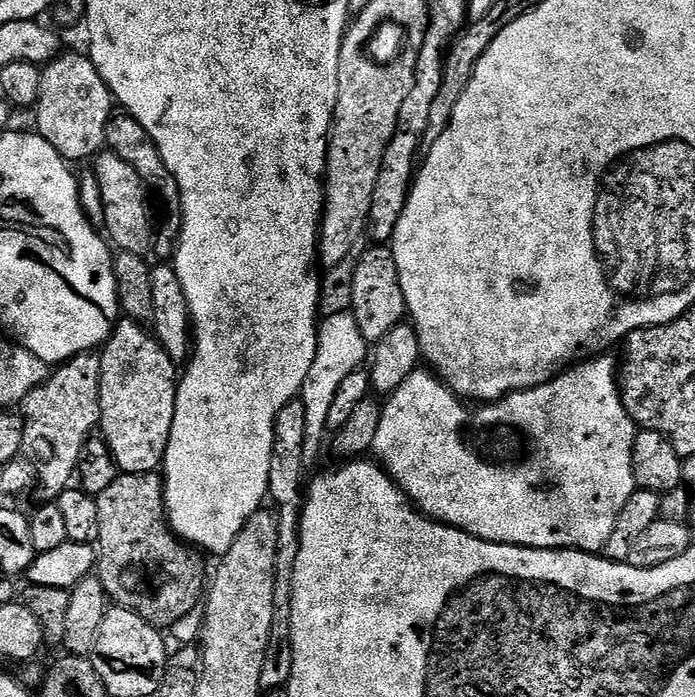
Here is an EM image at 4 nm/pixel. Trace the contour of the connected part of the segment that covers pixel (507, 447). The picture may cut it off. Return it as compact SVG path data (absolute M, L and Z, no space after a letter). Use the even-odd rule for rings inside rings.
M601 354L589 358L569 367L555 380L540 384L537 388L527 388L525 392L512 392L502 400L476 407L465 403L431 371L414 371L410 378L406 378L406 382L402 382L398 390L391 392L385 399L388 401L383 401L378 434L374 434L372 452L380 455L378 460L384 471L396 481L400 491L409 501L421 504L419 507L425 517L447 524L449 528L457 528L460 532L477 536L478 539L486 540L490 544L517 544L519 548L570 548L578 552L603 553L610 534L614 534L614 522L618 522L618 514L622 514L626 502L632 497L633 492L637 491L632 451L638 442L638 428L633 424L631 416L624 408L623 400L620 399L618 364L610 357L611 355Z

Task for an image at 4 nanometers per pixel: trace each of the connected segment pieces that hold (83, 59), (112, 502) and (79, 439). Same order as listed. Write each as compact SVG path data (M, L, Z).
M66 52L43 65L34 105L34 128L49 146L58 150L65 161L73 162L84 160L87 156L95 157L105 147L104 134L114 115L114 101L112 91L104 85L104 80L87 55Z
M156 474L117 475L116 480L110 482L110 486L106 486L106 490L102 490L100 496L95 497L94 504L96 504L96 528L100 531L100 544L98 543L98 575L104 587L105 597L107 597L113 605L128 608L134 614L138 614L138 618L142 618L150 627L161 630L174 627L179 620L186 619L195 608L197 611L198 605L201 603L202 597L206 592L206 572L204 576L205 557L201 555L197 549L185 544L184 541L179 539L176 533L168 527L168 521L164 515L163 479Z
M85 354L83 356L76 356L72 360L65 360L63 364L59 365L55 369L56 372L53 374L49 380L44 380L41 384L37 383L35 387L33 387L32 391L29 392L26 399L22 401L22 409L24 408L24 412L22 411L22 419L24 421L24 442L22 445L22 452L25 457L30 461L32 468L34 469L35 479L39 482L42 487L44 487L44 500L48 502L55 501L57 499L56 495L59 494L60 491L63 490L64 487L67 486L68 483L73 483L74 477L77 475L79 466L80 466L80 455L82 454L82 450L84 449L84 443L89 440L89 438L93 435L94 429L99 425L100 422L100 375L102 374L102 366L100 365L100 357L96 354Z

